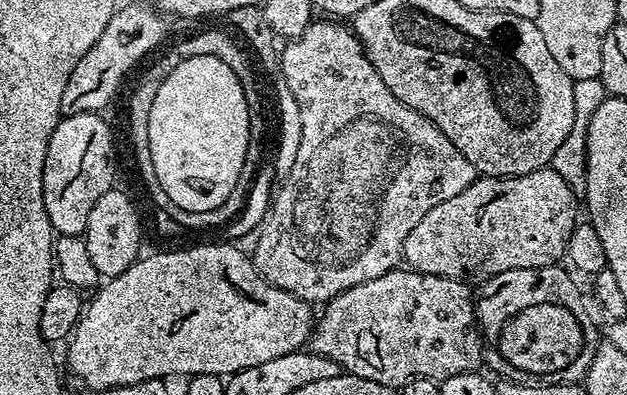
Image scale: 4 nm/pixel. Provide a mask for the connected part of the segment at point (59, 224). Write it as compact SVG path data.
M80 113L79 115L62 117L58 121L55 131L51 135L51 139L47 143L47 159L43 163L43 207L47 207L47 219L51 223L54 234L82 236L87 227L87 219L91 219L91 207L95 207L95 203L99 203L99 199L103 199L103 195L107 190L114 188L115 181L113 181L113 176L117 173L117 149L113 146L113 133L109 130L109 125L103 118L104 116L101 113Z

